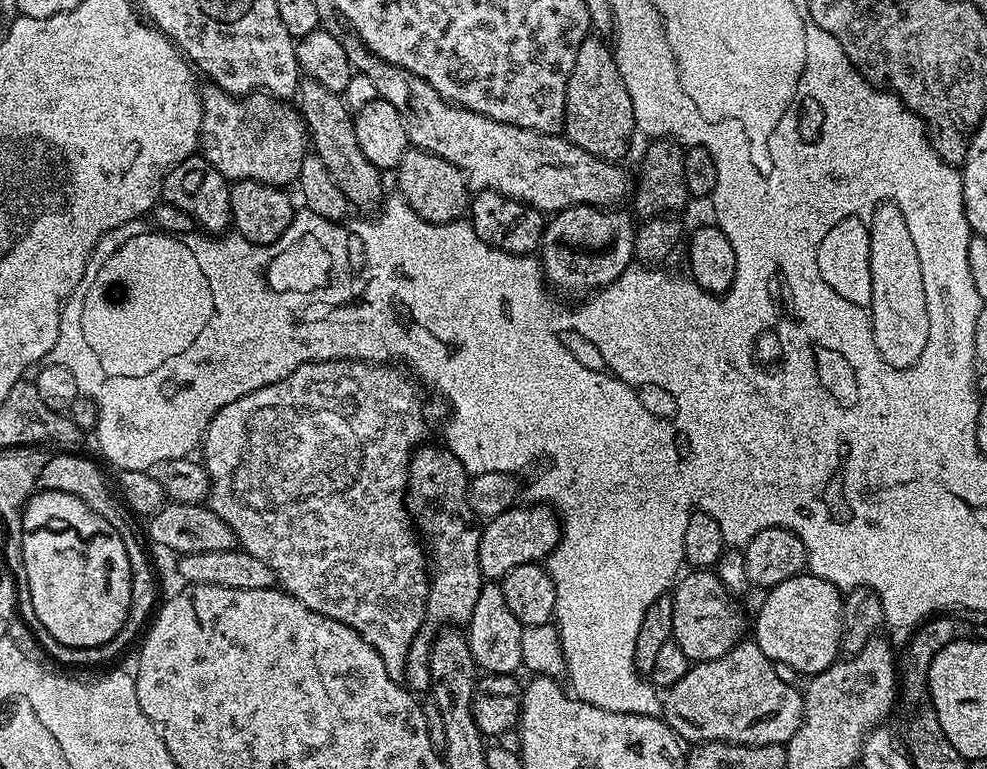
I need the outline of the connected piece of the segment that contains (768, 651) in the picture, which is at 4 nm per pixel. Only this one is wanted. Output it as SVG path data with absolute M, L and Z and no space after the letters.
M811 574L792 576L786 582L767 589L764 601L756 612L754 642L777 665L785 664L811 678L835 664L841 655L842 610L841 589Z

